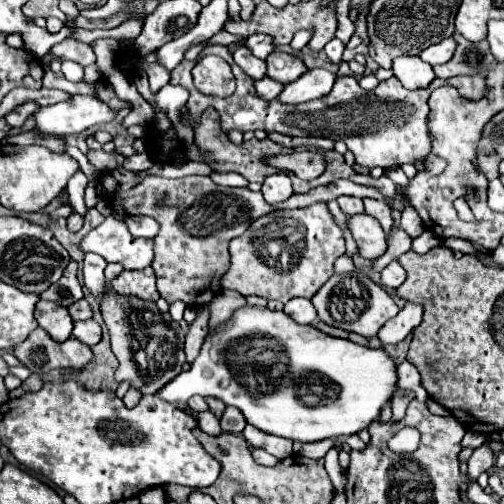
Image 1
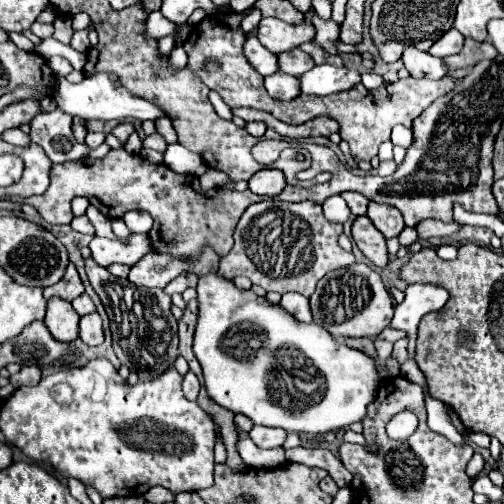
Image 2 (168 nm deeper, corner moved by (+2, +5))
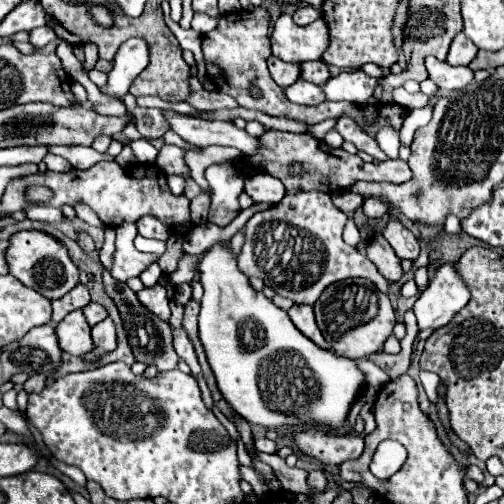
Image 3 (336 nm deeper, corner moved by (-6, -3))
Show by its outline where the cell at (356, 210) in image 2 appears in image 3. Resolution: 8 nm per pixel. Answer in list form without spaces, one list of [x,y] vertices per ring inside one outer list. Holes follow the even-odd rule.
[[[366,198],[362,210],[364,210],[364,216],[378,220],[388,212],[388,204],[384,200],[380,200],[380,198]]]

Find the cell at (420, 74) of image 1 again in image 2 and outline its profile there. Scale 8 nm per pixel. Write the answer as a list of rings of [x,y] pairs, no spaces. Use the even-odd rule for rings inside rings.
[[[406,48],[402,54],[402,62],[412,78],[440,80],[442,76],[448,74],[448,70],[444,68],[440,58],[434,58],[428,52],[420,52],[416,48]]]

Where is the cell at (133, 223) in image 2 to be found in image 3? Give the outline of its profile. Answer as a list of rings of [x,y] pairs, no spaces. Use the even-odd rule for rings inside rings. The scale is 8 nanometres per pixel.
[[[144,216],[136,222],[138,226],[138,234],[144,236],[144,238],[156,238],[156,240],[168,240],[172,230],[168,228],[168,224],[164,224],[162,220],[154,218],[154,216]]]

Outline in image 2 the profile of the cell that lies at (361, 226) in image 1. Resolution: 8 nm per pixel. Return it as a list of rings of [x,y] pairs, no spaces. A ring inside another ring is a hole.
[[[356,216],[352,224],[352,238],[356,246],[362,250],[362,254],[372,260],[378,268],[384,268],[388,264],[388,252],[386,252],[386,238],[376,232],[376,226],[366,216]]]

